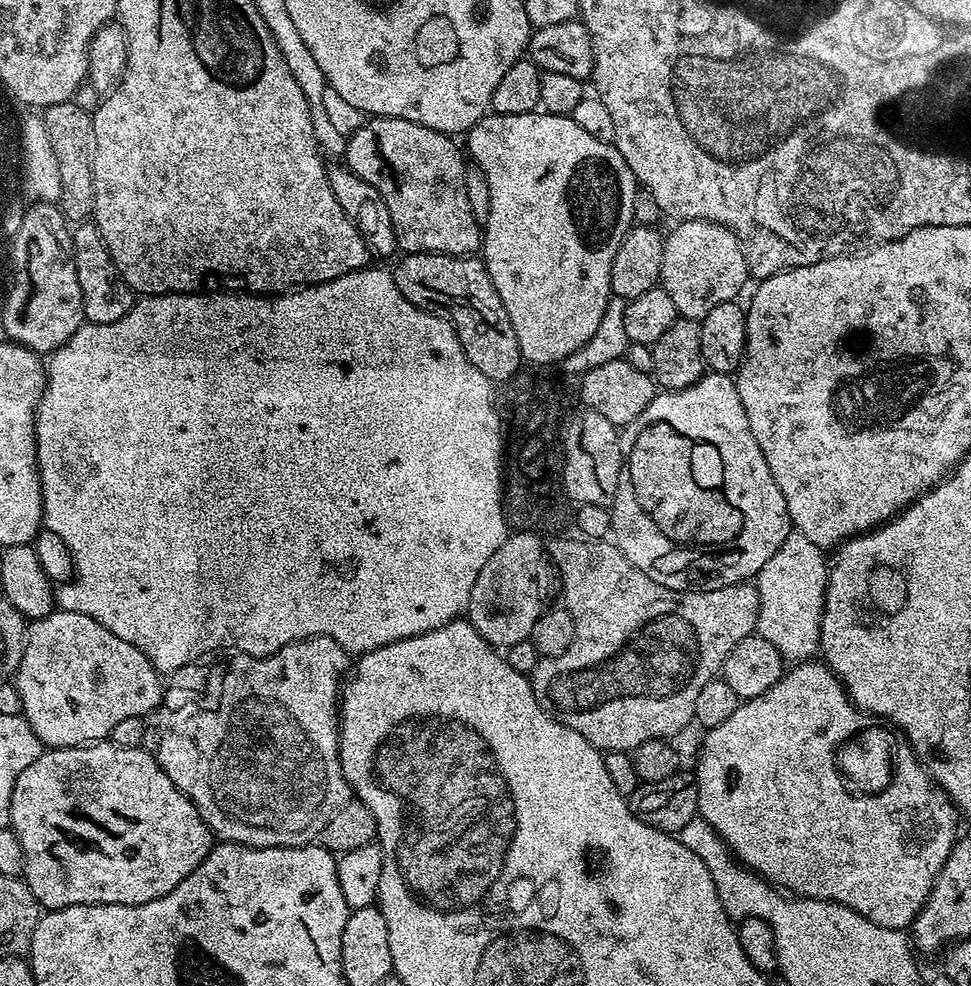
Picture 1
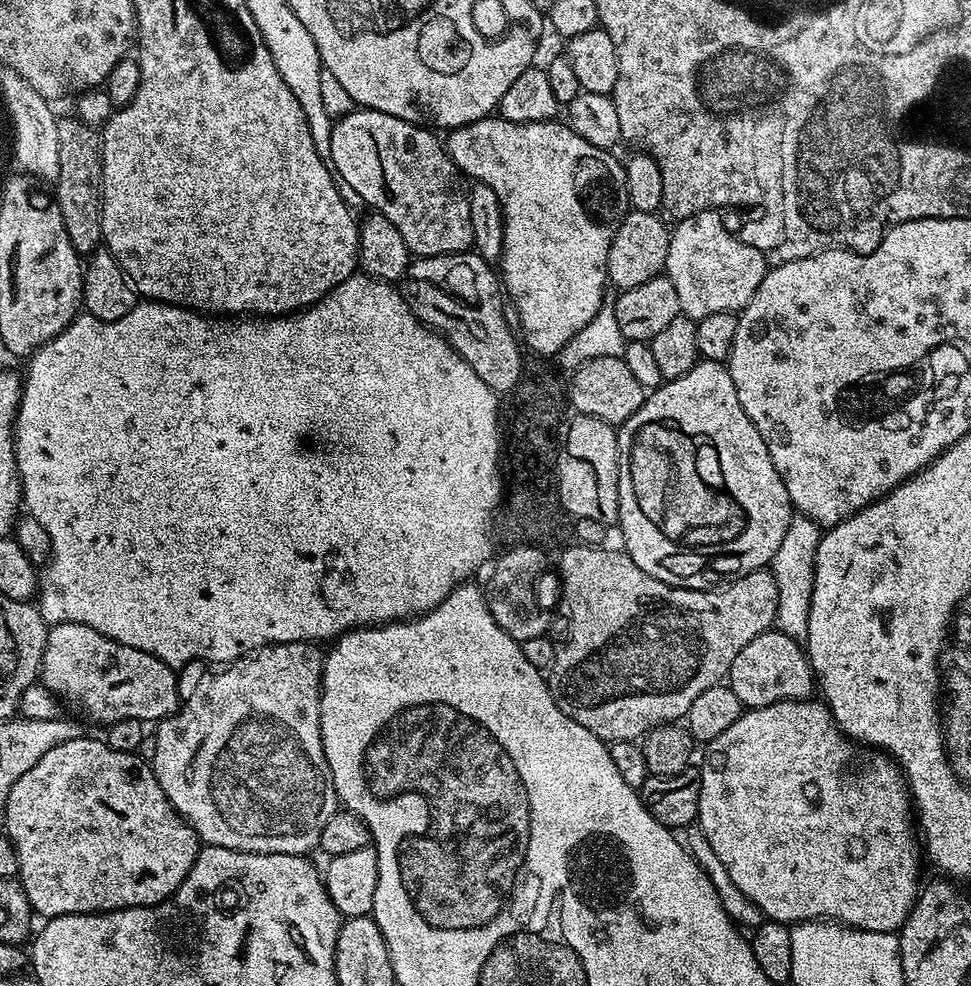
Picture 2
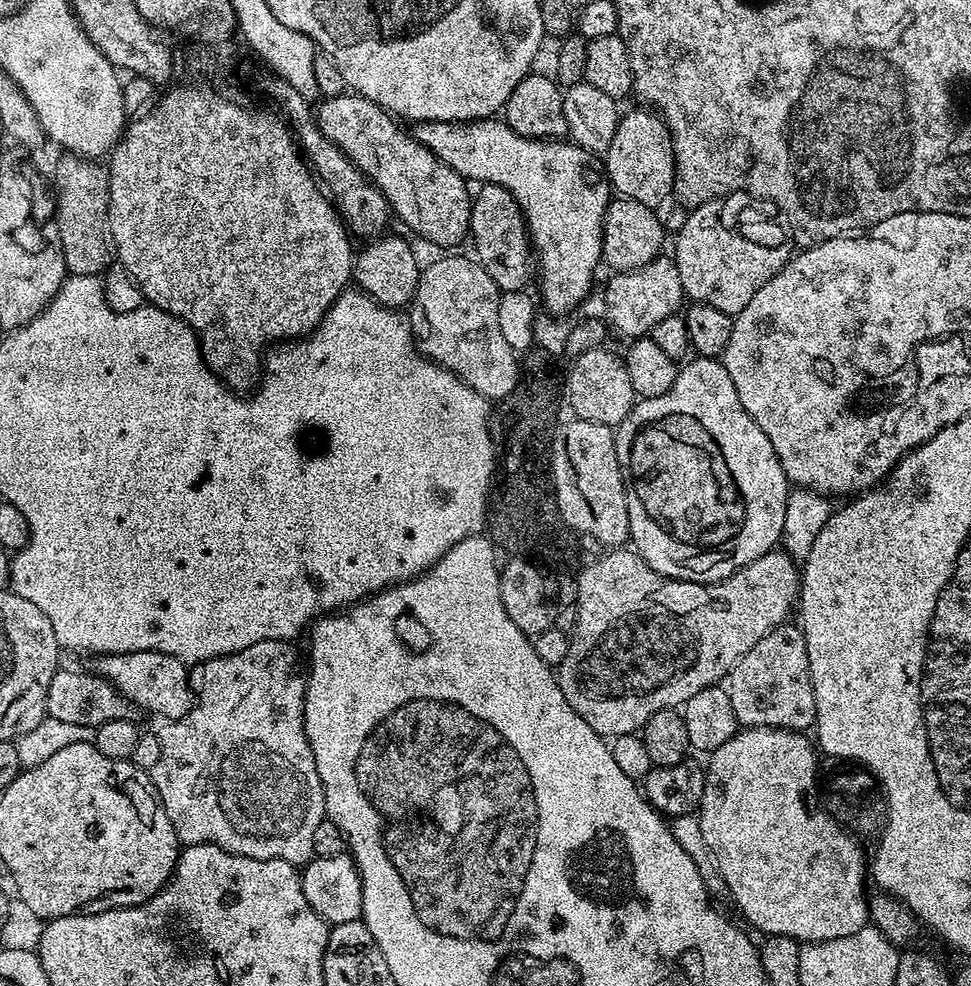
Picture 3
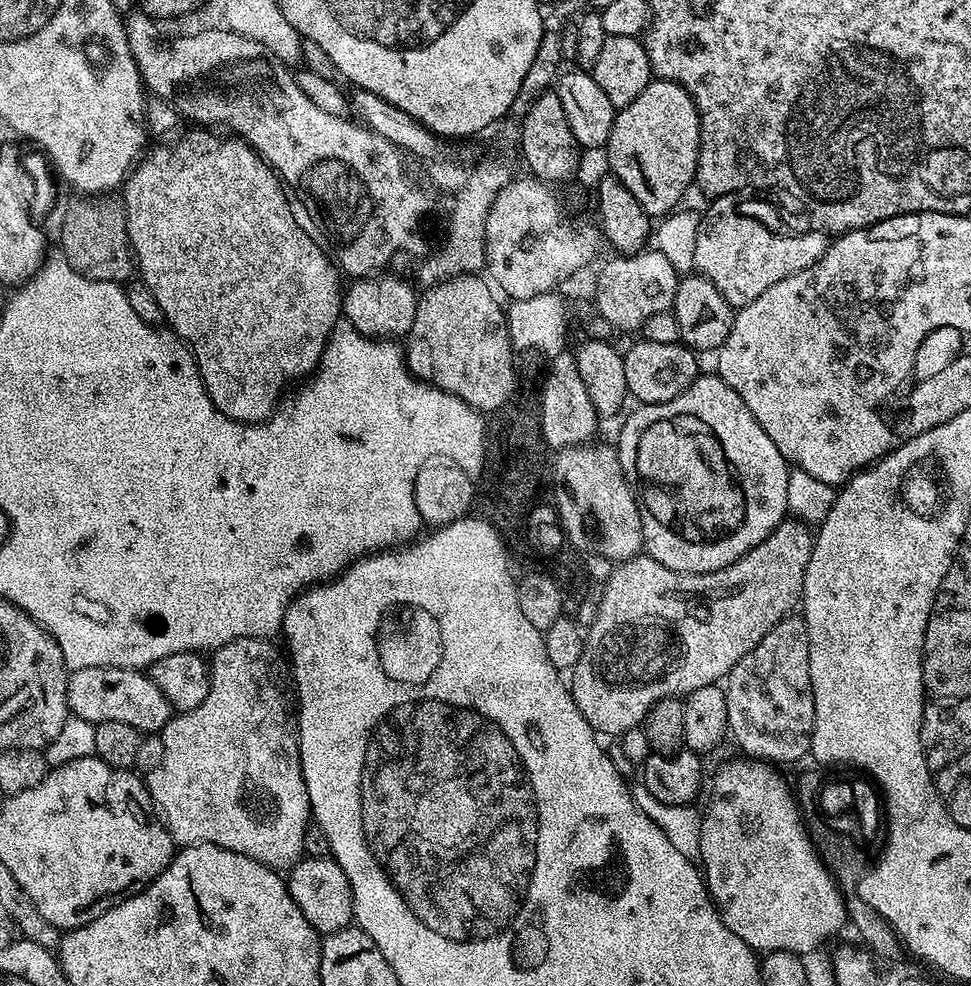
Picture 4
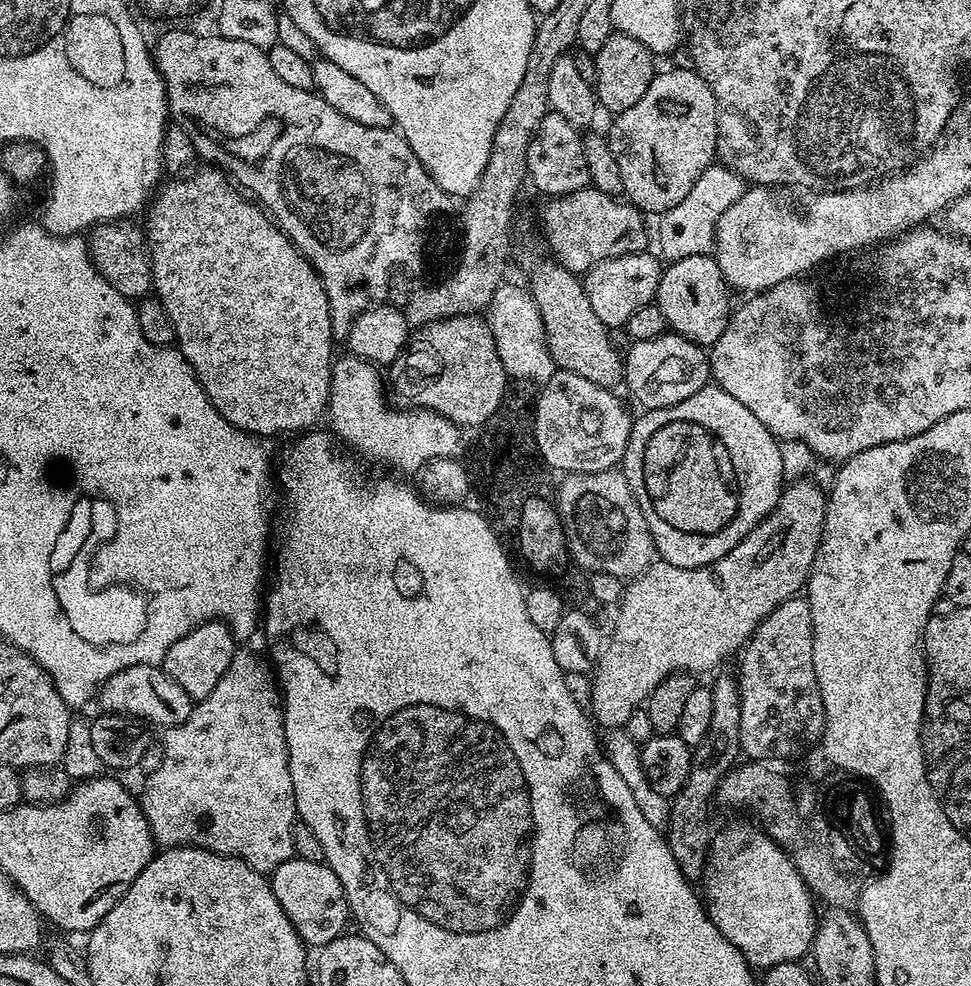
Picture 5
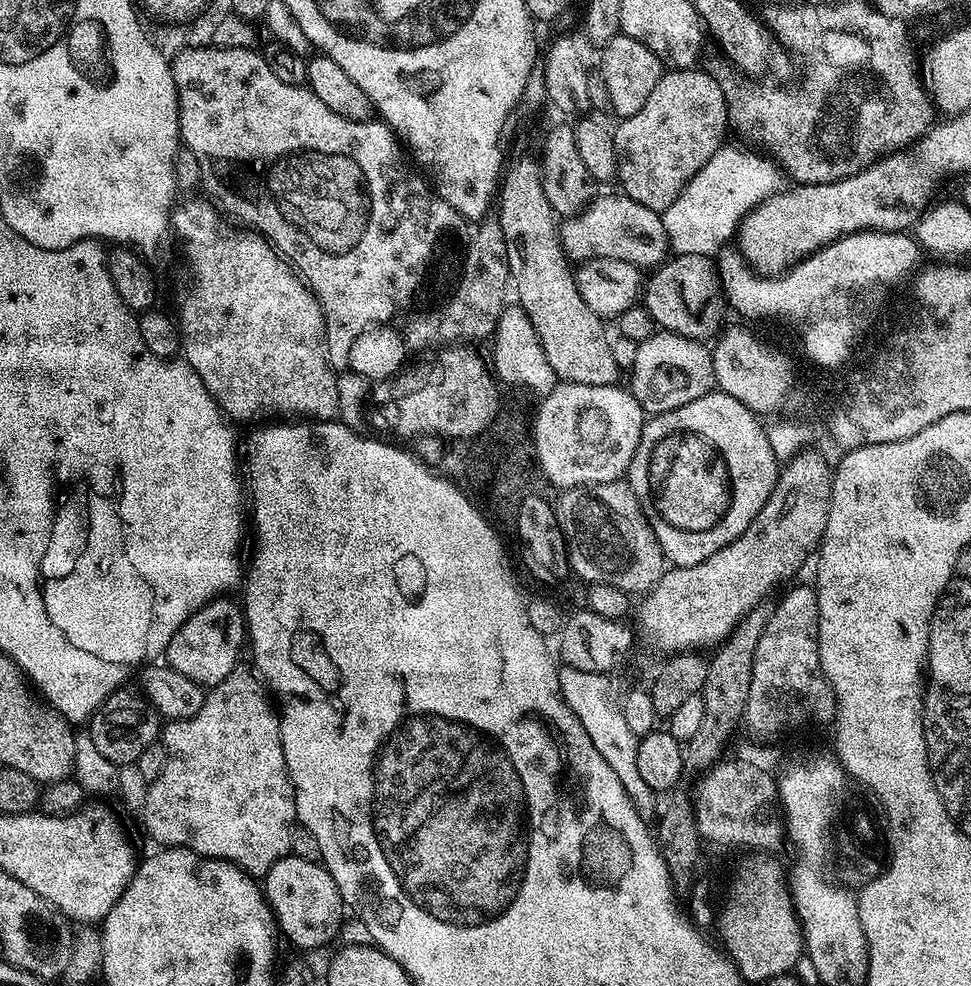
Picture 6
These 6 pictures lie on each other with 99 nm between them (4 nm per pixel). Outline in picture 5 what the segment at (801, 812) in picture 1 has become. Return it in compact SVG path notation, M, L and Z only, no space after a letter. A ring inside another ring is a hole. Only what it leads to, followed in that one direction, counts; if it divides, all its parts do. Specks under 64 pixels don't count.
M749 822L728 824L720 833L717 831L708 845L703 884L702 896L706 901L708 916L714 926L722 930L724 937L734 942L734 946L738 946L752 969L767 970L791 960L800 962L809 955L818 923L818 911L816 912L815 906L812 905L814 897L794 862L784 853L784 848L769 838L763 828Z

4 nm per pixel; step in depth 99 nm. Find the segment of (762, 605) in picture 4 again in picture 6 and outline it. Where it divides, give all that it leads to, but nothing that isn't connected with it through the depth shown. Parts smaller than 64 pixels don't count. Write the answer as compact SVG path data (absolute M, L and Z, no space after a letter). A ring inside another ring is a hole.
M801 450L779 469L776 485L762 510L746 526L746 530L734 542L722 546L718 554L710 554L706 562L698 562L694 566L678 568L669 567L664 577L658 582L656 596L648 600L642 609L645 629L657 635L672 650L698 650L702 644L719 645L734 630L737 622L765 599L764 596L779 580L792 576L804 564L808 555L817 551L819 542L824 536L826 522L830 514L830 498L832 497L833 465L820 452Z

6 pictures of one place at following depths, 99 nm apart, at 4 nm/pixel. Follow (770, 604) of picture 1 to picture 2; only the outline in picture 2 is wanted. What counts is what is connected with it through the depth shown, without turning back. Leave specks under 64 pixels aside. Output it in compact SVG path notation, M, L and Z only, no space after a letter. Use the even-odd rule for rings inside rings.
M796 514L787 527L786 535L778 546L778 551L772 559L770 571L779 587L779 604L776 611L775 627L777 631L795 640L805 641L809 630L810 598L814 582L814 562L817 556L817 546L822 535L819 525L813 520Z

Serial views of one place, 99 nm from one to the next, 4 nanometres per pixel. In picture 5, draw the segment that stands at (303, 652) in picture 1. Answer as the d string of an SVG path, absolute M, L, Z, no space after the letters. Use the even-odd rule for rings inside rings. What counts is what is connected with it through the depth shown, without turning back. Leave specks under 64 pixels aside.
M237 651L235 658L232 659L226 670L226 674L222 674L222 678L218 678L218 686L214 686L214 690L210 690L210 694L206 694L206 698L193 707L190 718L186 718L186 722L167 729L163 733L162 743L165 758L158 770L154 770L153 773L146 776L144 793L139 793L138 799L140 809L144 811L144 817L152 831L152 839L156 841L157 845L164 848L205 848L207 852L217 852L223 856L239 856L254 870L271 874L278 866L282 866L282 862L293 859L292 831L298 822L298 817L296 814L296 799L294 798L294 782L290 778L282 693L269 661L265 657L264 660L260 656L255 656L252 652Z

